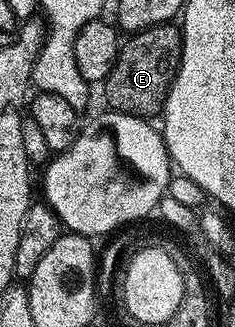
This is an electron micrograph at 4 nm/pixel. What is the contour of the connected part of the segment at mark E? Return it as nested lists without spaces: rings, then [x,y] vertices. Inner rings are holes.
[[[175,24],[155,25],[133,33],[121,44],[112,64],[108,77],[102,83],[102,89],[108,96],[113,110],[118,113],[129,113],[135,117],[151,118],[151,113],[159,114],[164,107],[164,96],[174,76],[174,66],[180,60],[180,39],[182,36]]]

